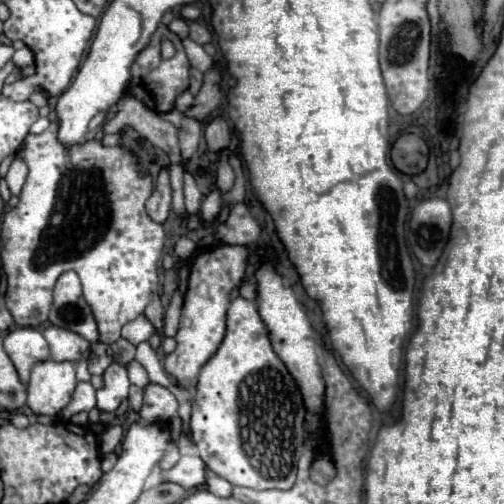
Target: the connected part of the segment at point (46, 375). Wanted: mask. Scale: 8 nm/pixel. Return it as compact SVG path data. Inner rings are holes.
M41 362L31 370L27 386L27 406L35 414L57 416L69 404L77 386L73 362Z

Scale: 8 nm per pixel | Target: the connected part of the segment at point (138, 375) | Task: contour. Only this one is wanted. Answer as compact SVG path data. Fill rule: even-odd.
M133 360L133 362L127 364L127 372L129 372L129 380L131 380L131 384L135 384L135 386L139 386L139 388L145 388L145 386L149 384L147 370L145 370L137 360Z

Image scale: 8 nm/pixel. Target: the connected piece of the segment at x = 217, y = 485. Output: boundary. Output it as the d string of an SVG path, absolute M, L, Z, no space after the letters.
M207 474L207 490L209 492L213 492L215 496L221 496L221 498L229 498L231 496L231 490L233 490L233 486L227 482L227 480L223 480L221 476L217 476L217 474Z

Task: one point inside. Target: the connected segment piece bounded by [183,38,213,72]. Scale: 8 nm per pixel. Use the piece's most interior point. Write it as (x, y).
(199, 59)

